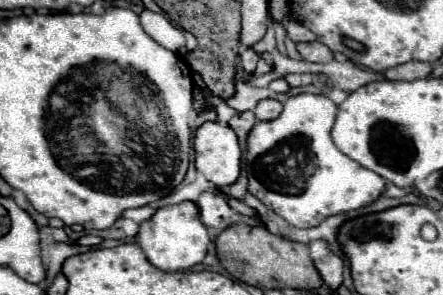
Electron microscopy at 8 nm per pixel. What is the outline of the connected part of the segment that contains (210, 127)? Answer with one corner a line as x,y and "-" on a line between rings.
205,122
195,134
195,166
217,188
231,186
241,172
241,148
231,126

